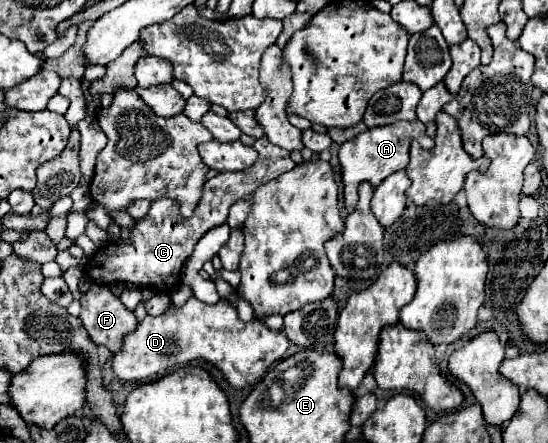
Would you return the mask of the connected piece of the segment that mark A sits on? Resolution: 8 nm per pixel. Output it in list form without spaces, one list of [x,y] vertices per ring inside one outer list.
[[[394,122],[388,126],[376,126],[368,128],[366,132],[358,134],[354,140],[340,146],[338,158],[342,166],[342,182],[344,182],[344,208],[350,212],[356,210],[358,200],[358,184],[370,182],[372,186],[378,186],[382,180],[386,180],[390,174],[404,170],[410,162],[410,142],[418,140],[422,148],[434,148],[434,140],[426,136],[426,128],[422,122]]]

